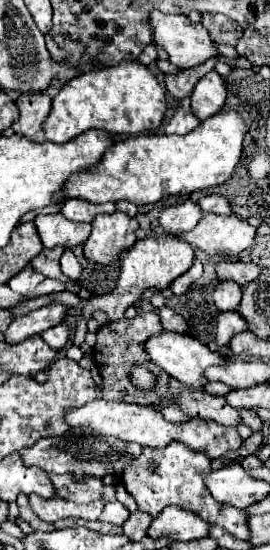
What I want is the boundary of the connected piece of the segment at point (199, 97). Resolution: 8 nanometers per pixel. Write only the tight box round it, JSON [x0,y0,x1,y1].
[192,72,226,120]

